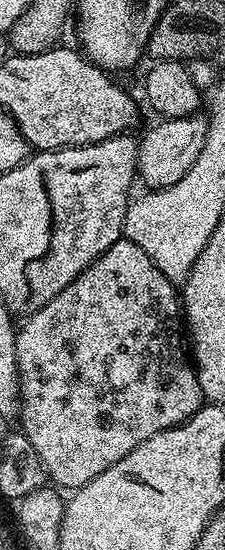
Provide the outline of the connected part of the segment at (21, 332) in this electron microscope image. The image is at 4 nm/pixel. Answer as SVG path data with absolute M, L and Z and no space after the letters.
M123 238L115 240L89 268L82 270L66 290L62 290L42 310L31 313L28 320L18 328L18 355L20 357L20 397L22 399L22 431L34 446L38 458L44 464L47 479L61 489L75 490L86 482L98 478L114 462L122 462L142 442L154 438L154 434L165 432L168 428L179 428L205 403L204 391L196 377L196 365L186 347L186 336L182 331L182 300L173 281L166 278L142 246Z

